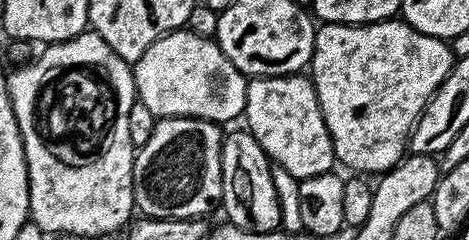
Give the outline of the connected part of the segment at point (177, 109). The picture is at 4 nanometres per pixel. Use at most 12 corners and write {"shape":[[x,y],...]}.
{"shape":[[165,33],[132,62],[154,117],[226,123],[247,78],[216,40]]}

